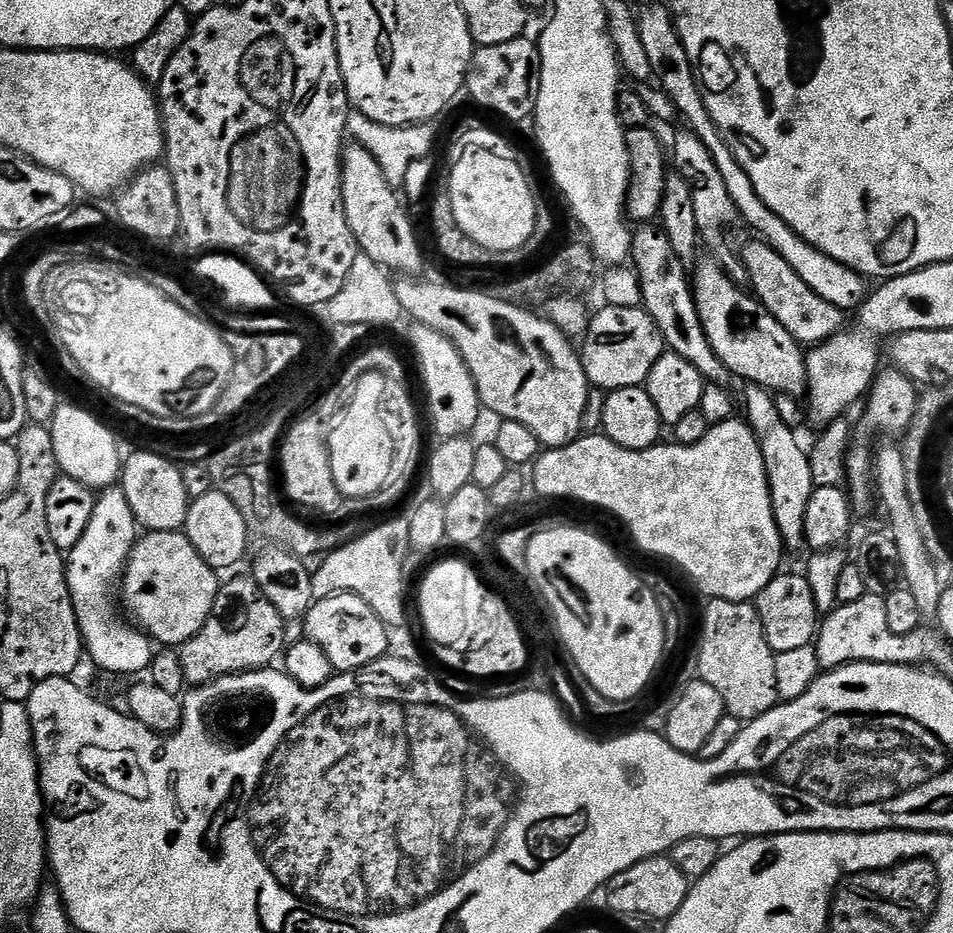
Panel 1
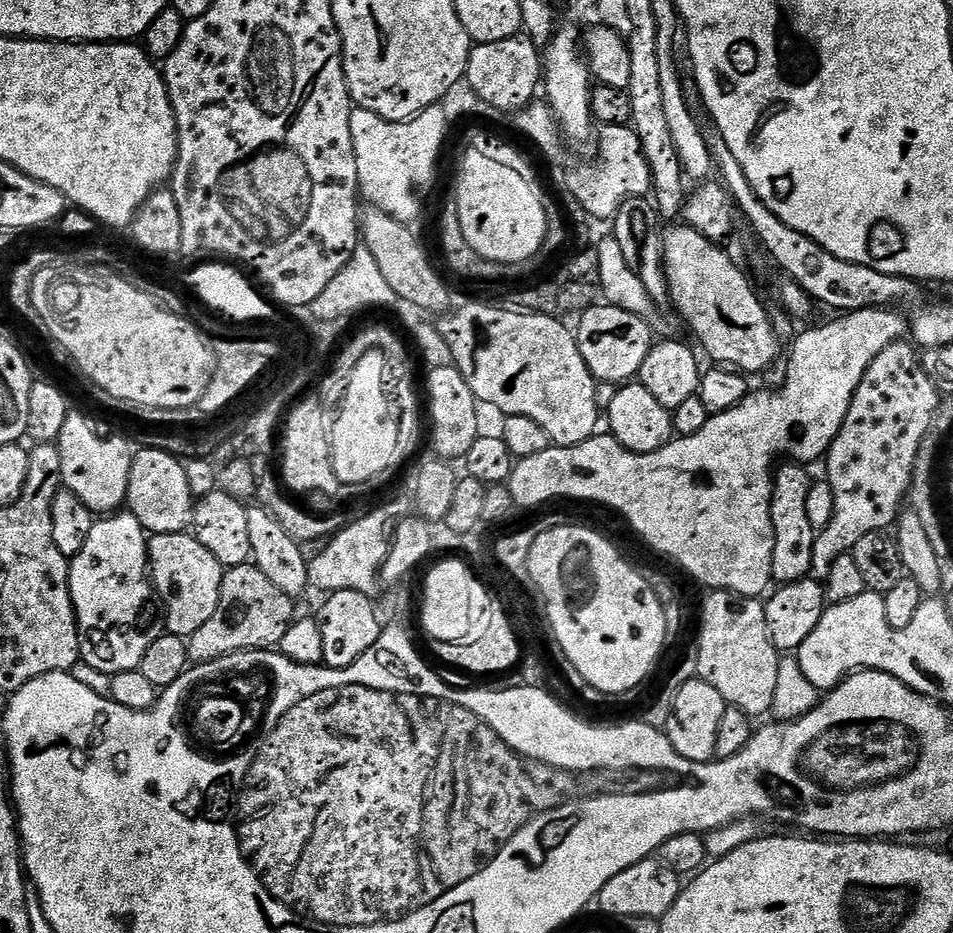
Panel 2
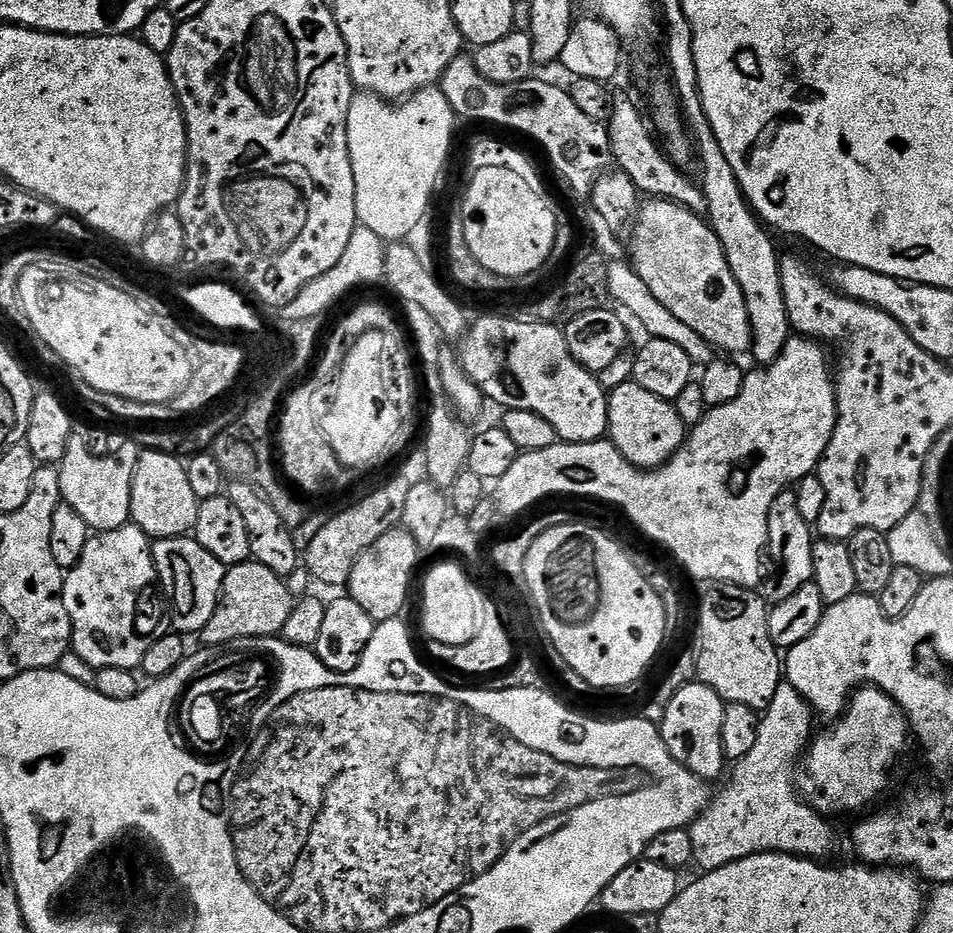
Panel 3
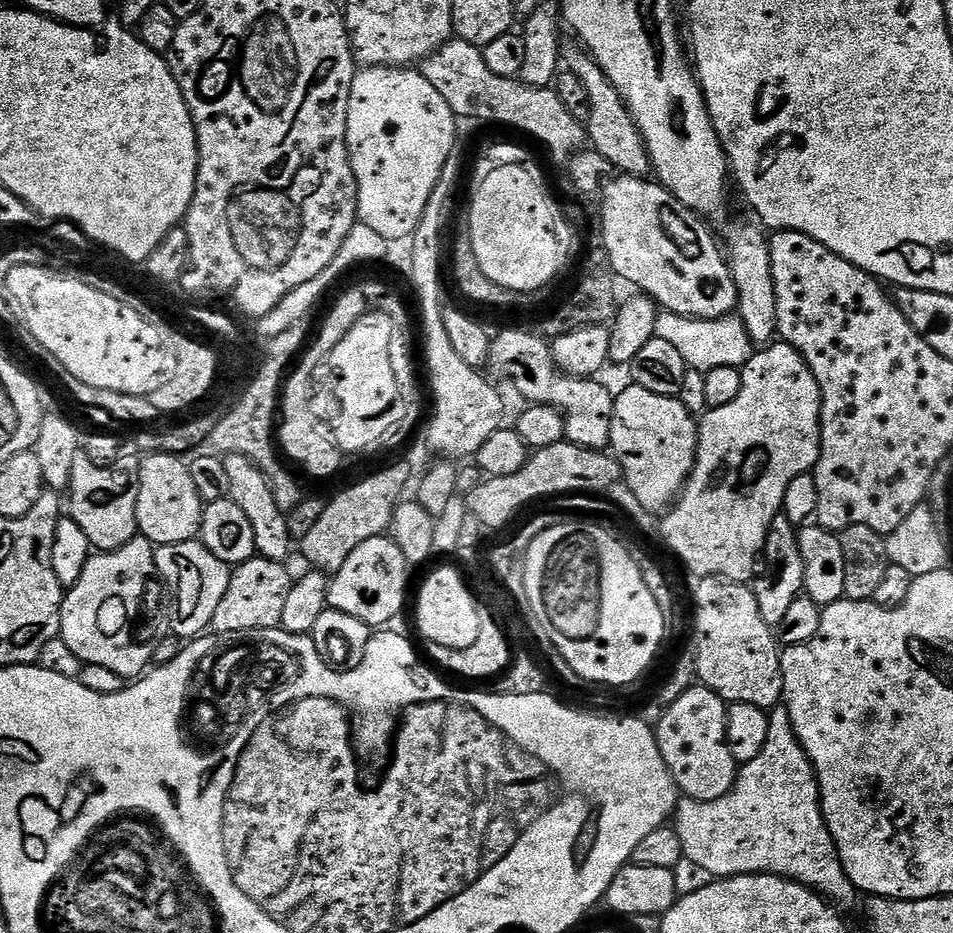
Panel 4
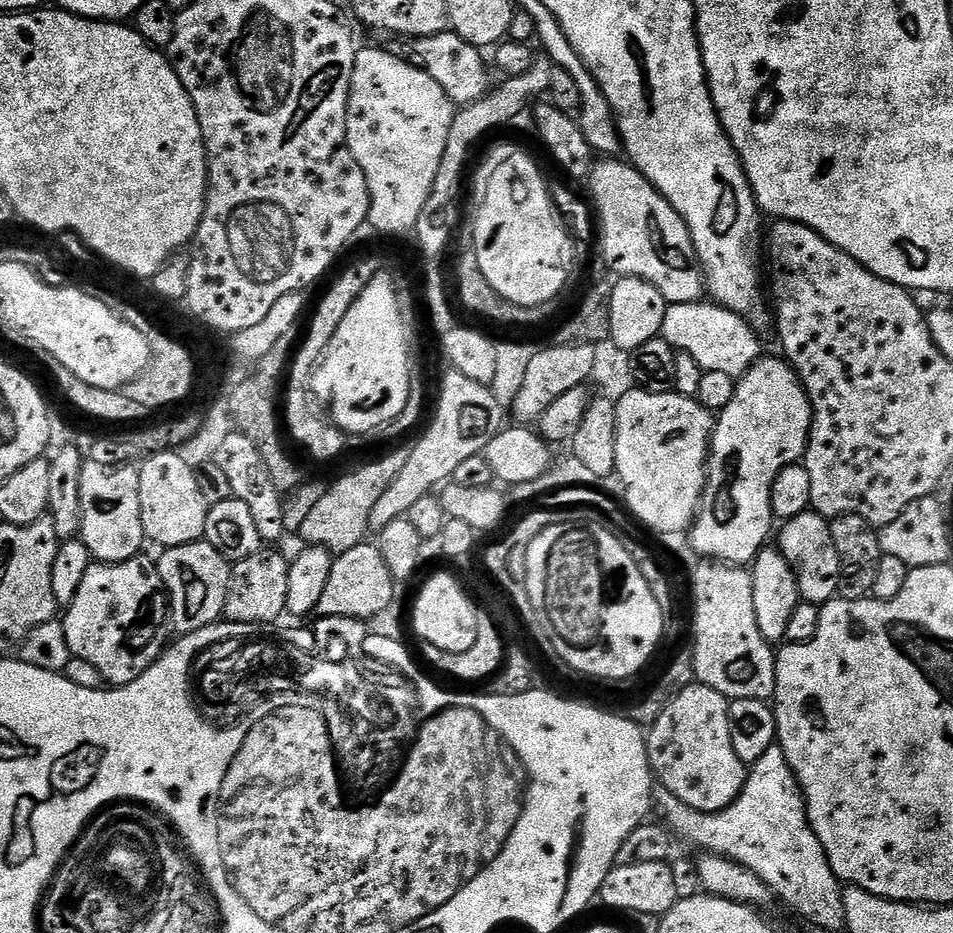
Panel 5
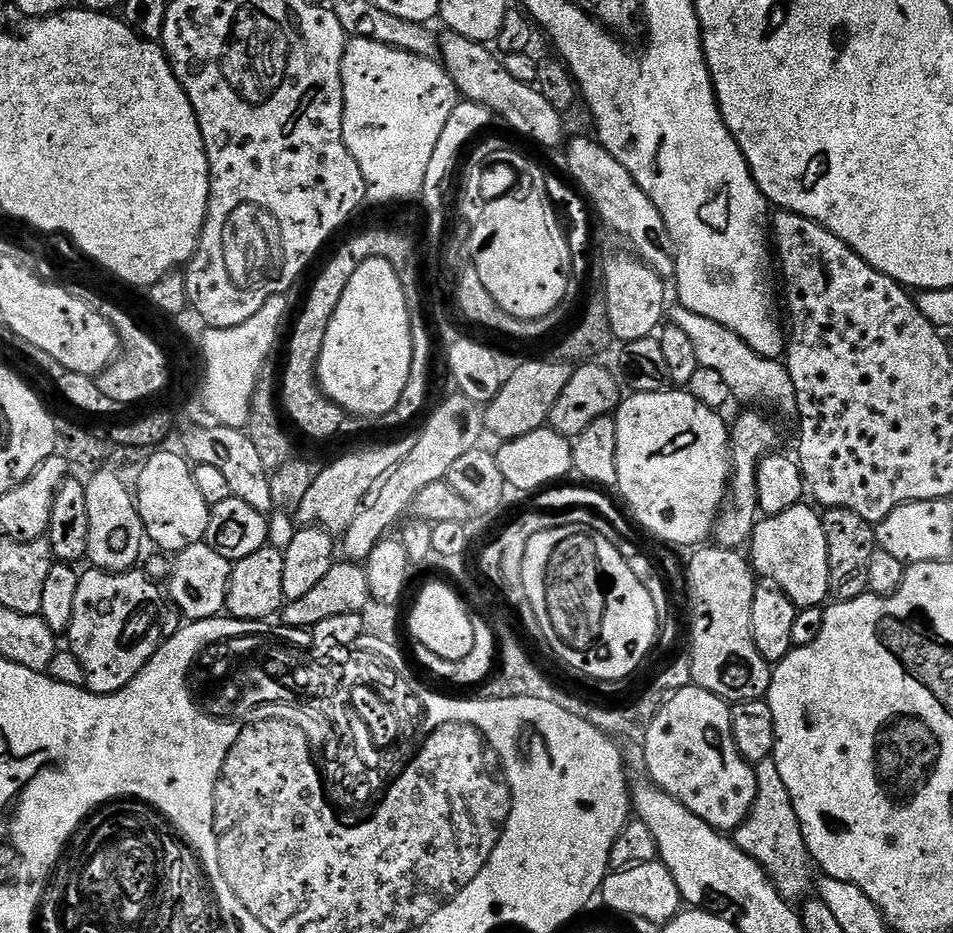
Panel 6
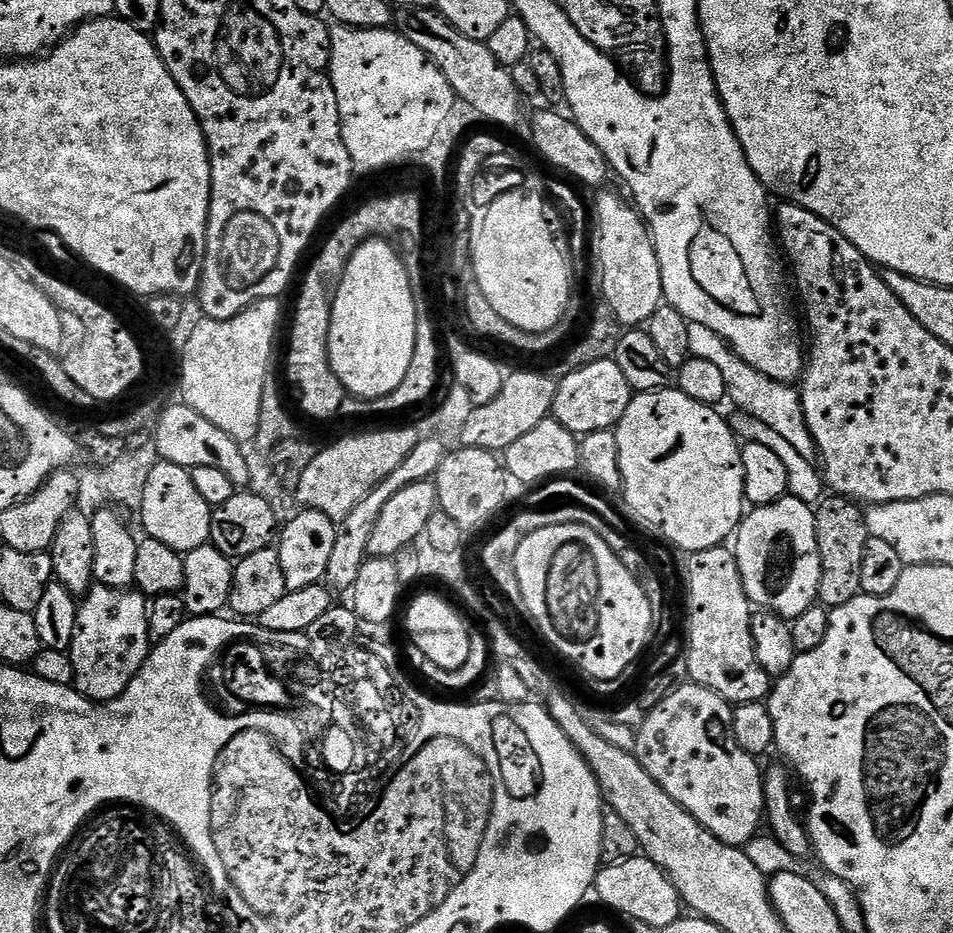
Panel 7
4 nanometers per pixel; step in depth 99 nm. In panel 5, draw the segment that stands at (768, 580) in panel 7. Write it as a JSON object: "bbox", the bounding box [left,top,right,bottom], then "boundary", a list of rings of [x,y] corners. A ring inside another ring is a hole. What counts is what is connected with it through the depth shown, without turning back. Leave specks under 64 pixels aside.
{"bbox":[778,510,840,606],"boundary":[[[809,510],[798,514],[792,520],[783,521],[778,528],[778,536],[780,532],[778,547],[796,575],[801,597],[803,597],[807,603],[817,606],[827,604],[829,600],[837,595],[836,587],[840,581],[840,559],[838,558],[838,550],[834,550],[834,538],[830,538],[828,526],[829,521],[825,519],[825,517],[819,516],[817,512]]]}

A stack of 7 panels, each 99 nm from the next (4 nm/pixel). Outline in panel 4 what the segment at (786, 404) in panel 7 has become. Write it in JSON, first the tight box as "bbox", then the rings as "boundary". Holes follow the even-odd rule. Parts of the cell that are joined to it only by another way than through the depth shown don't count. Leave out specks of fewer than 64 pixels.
{"bbox":[656,311,754,372],"boundary":[[[661,311],[656,318],[657,339],[670,342],[681,354],[689,369],[709,372],[719,366],[741,368],[752,357],[754,343],[738,316],[724,317],[716,320],[694,320],[688,316]]]}

